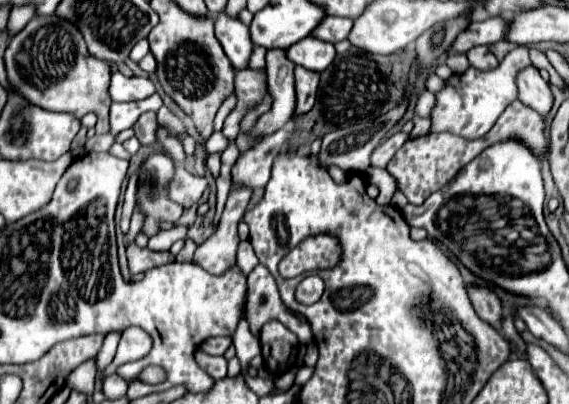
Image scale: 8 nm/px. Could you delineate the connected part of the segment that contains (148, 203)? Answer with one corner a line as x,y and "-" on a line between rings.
151,154
143,162
143,170
139,174
137,202
147,216
143,224
143,232
147,236
159,232
157,218
177,220
183,212
183,206
173,206
173,202
165,198
165,184
169,180
169,174
173,174
173,162
167,154

